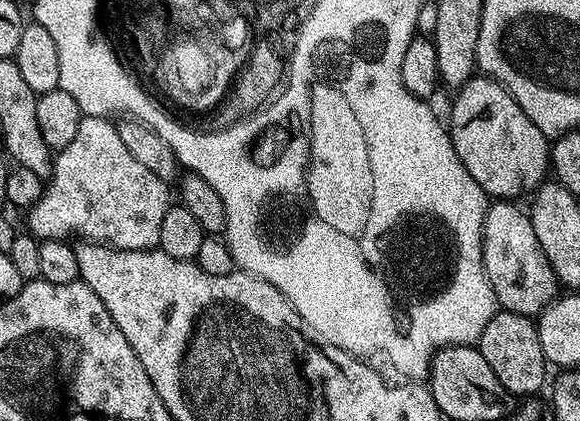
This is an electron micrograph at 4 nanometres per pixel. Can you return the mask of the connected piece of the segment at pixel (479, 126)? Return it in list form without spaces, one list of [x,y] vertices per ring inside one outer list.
[[[474,74],[453,94],[448,131],[462,165],[490,198],[518,198],[522,187],[533,189],[548,172],[548,138],[524,114],[514,96],[485,74]]]

